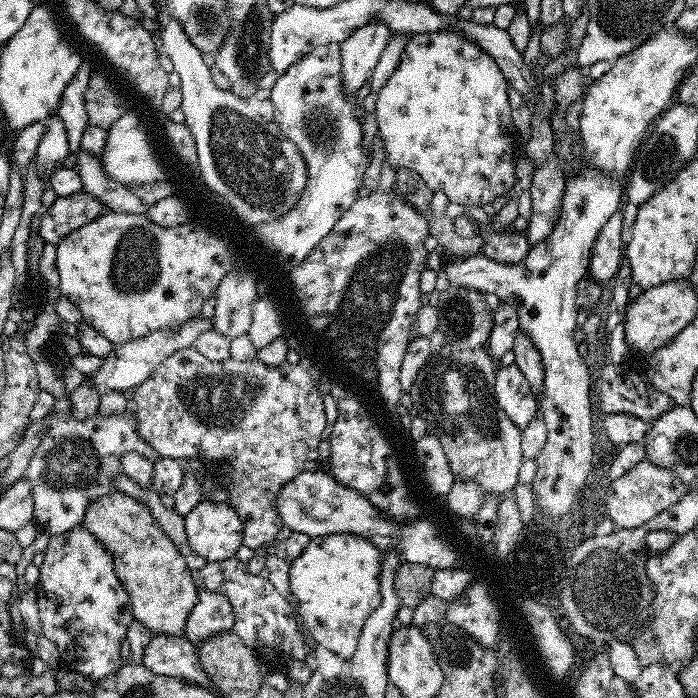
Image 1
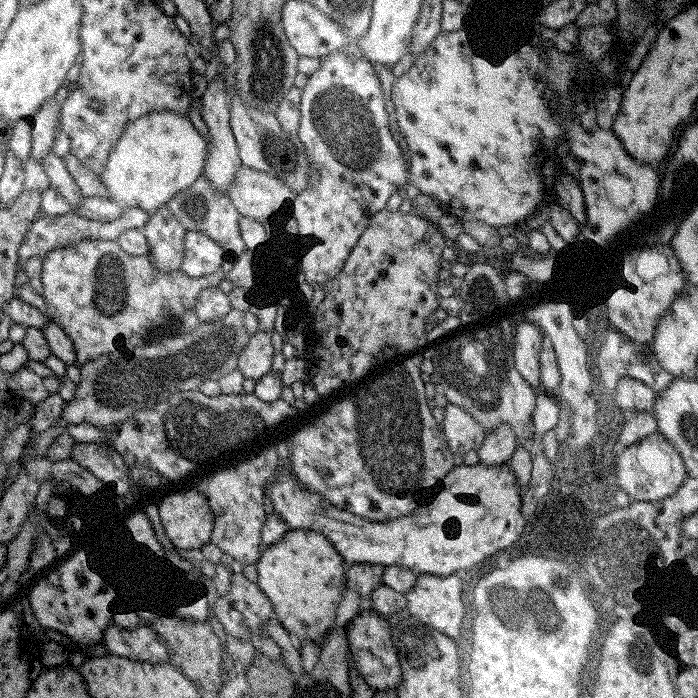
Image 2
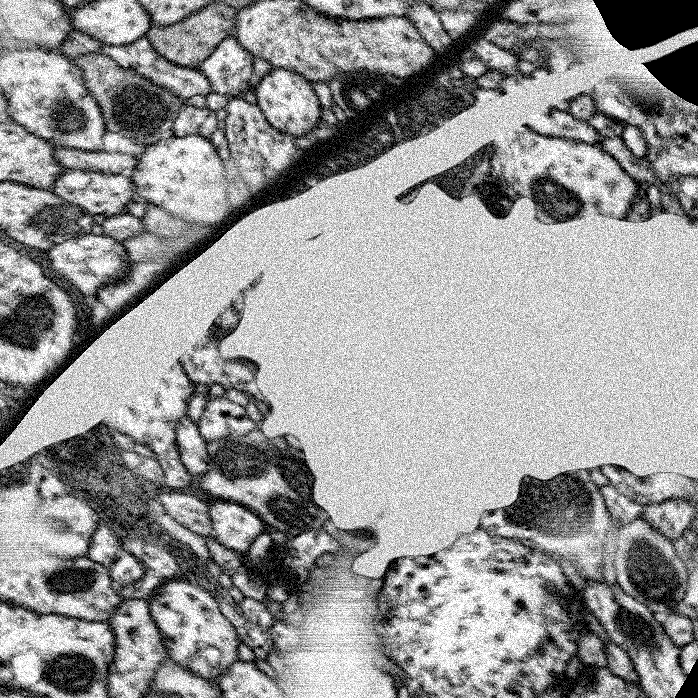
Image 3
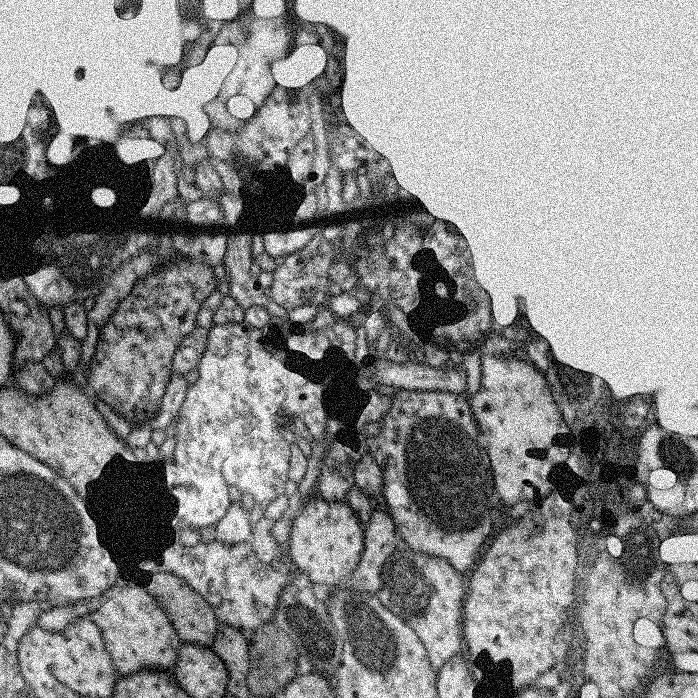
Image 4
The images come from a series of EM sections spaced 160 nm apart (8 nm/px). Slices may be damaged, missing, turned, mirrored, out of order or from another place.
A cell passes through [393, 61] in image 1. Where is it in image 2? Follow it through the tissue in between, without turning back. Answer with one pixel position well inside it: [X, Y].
[428, 26]

